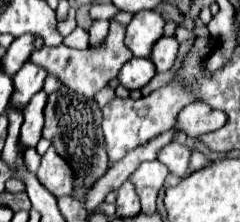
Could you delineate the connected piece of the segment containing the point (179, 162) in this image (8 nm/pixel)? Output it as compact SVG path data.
M172 142L160 150L158 160L166 164L172 174L176 174L178 178L184 178L190 168L190 156L192 156L192 150L188 146Z

